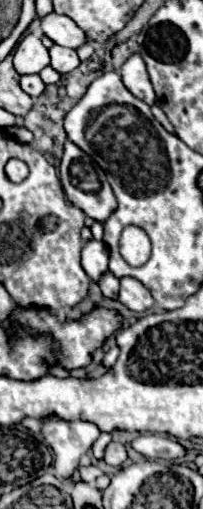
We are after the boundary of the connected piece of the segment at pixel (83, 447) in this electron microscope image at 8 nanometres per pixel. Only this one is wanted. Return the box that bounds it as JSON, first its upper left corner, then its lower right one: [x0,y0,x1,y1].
[42,417,100,479]

